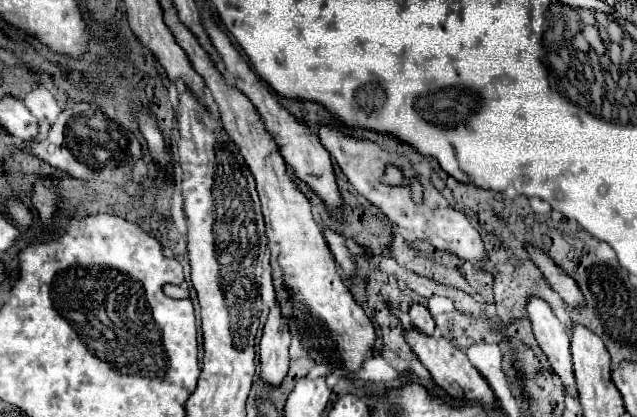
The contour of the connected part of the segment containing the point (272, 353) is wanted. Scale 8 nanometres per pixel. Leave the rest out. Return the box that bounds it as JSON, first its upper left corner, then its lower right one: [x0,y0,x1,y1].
[260,309,290,385]

